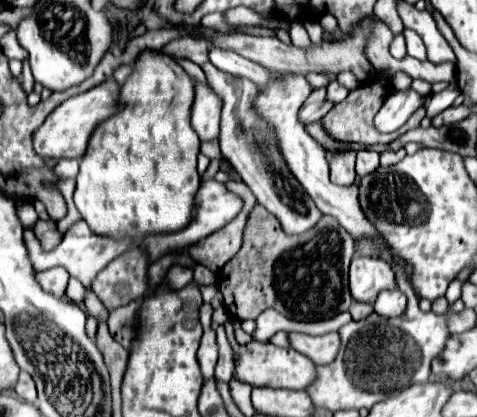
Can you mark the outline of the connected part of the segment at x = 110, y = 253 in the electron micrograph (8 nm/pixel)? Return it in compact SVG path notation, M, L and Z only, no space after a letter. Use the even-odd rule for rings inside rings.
M83 220L77 221L70 230L64 234L62 242L50 250L50 252L44 252L40 250L40 244L36 242L36 237L32 229L24 230L24 242L28 246L28 252L30 252L30 258L32 258L32 264L38 268L38 270L48 270L48 268L54 268L54 266L64 266L70 276L76 276L84 286L86 290L90 290L88 282L92 282L92 278L108 264L112 262L112 258L120 256L126 248L128 248L128 242L112 242L112 238L96 238L96 234L92 234L88 230L88 225Z

